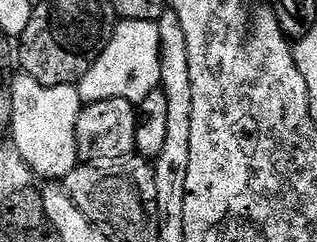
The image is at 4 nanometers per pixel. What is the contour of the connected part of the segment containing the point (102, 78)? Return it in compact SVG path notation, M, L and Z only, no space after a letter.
M121 20L101 51L99 59L78 82L80 100L84 103L105 101L115 97L139 102L142 93L160 84L160 27L154 21Z

